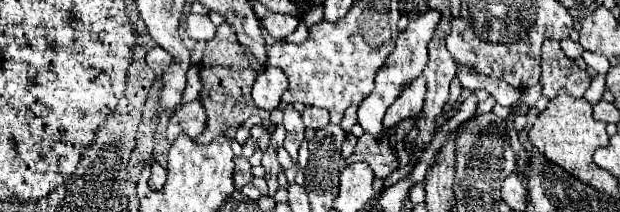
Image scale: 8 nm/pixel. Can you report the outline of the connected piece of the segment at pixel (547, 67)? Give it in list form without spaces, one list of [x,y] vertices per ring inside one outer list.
[[[548,39],[542,45],[542,95],[548,97],[550,101],[554,99],[554,95],[558,95],[560,89],[570,91],[570,95],[574,97],[584,97],[586,89],[590,87],[592,77],[580,69],[570,57],[564,55],[564,51],[560,49],[558,41]]]

